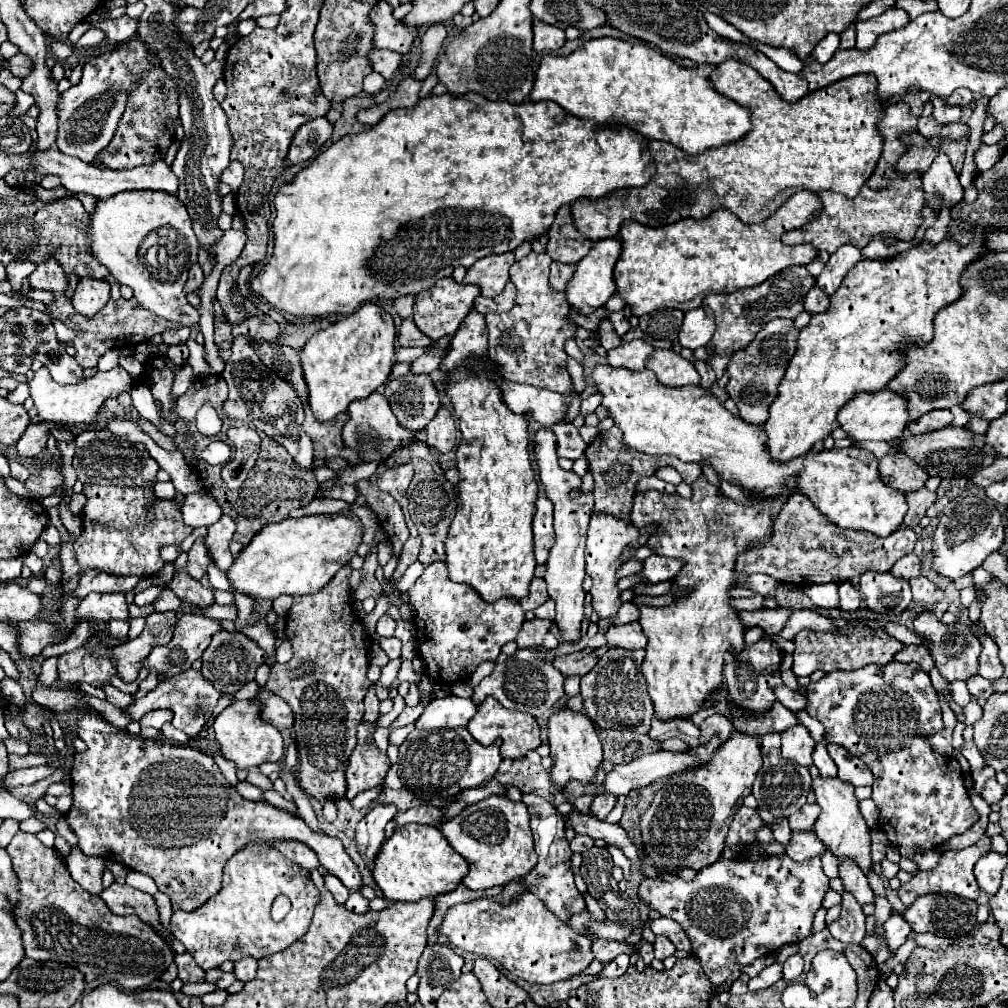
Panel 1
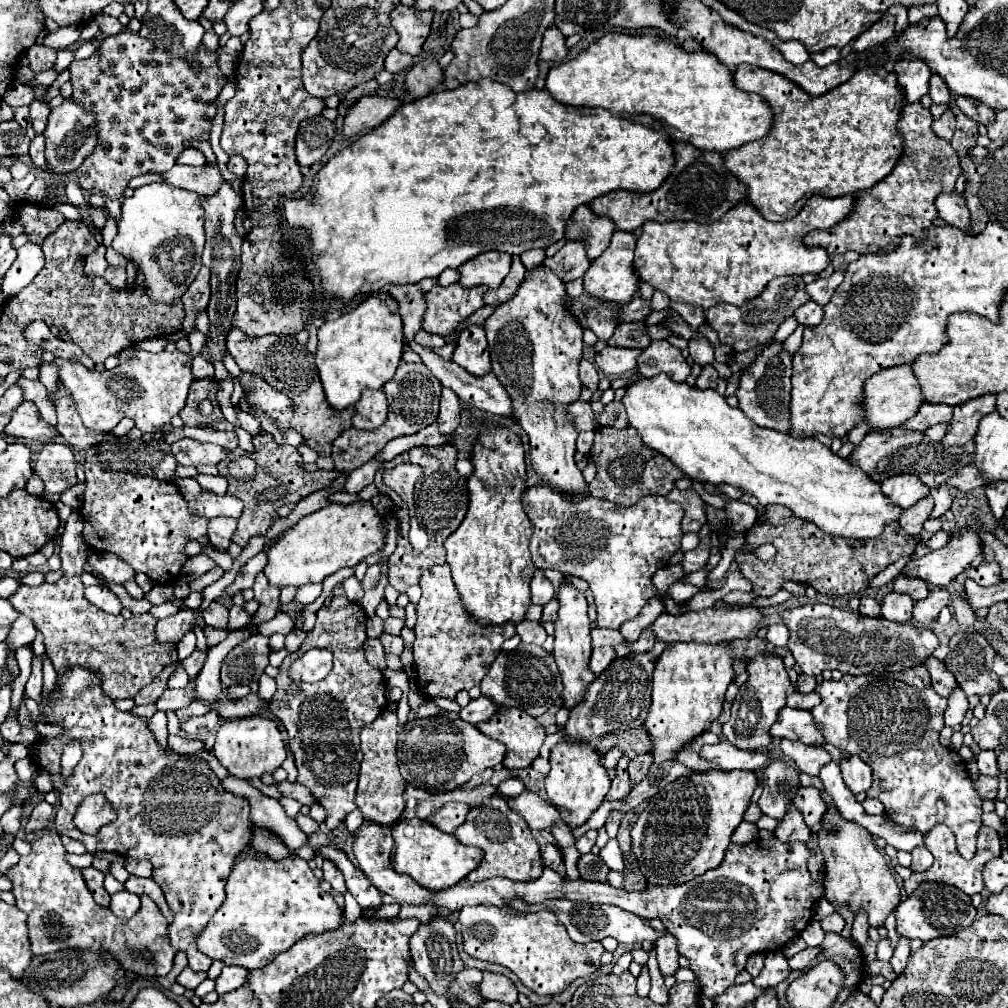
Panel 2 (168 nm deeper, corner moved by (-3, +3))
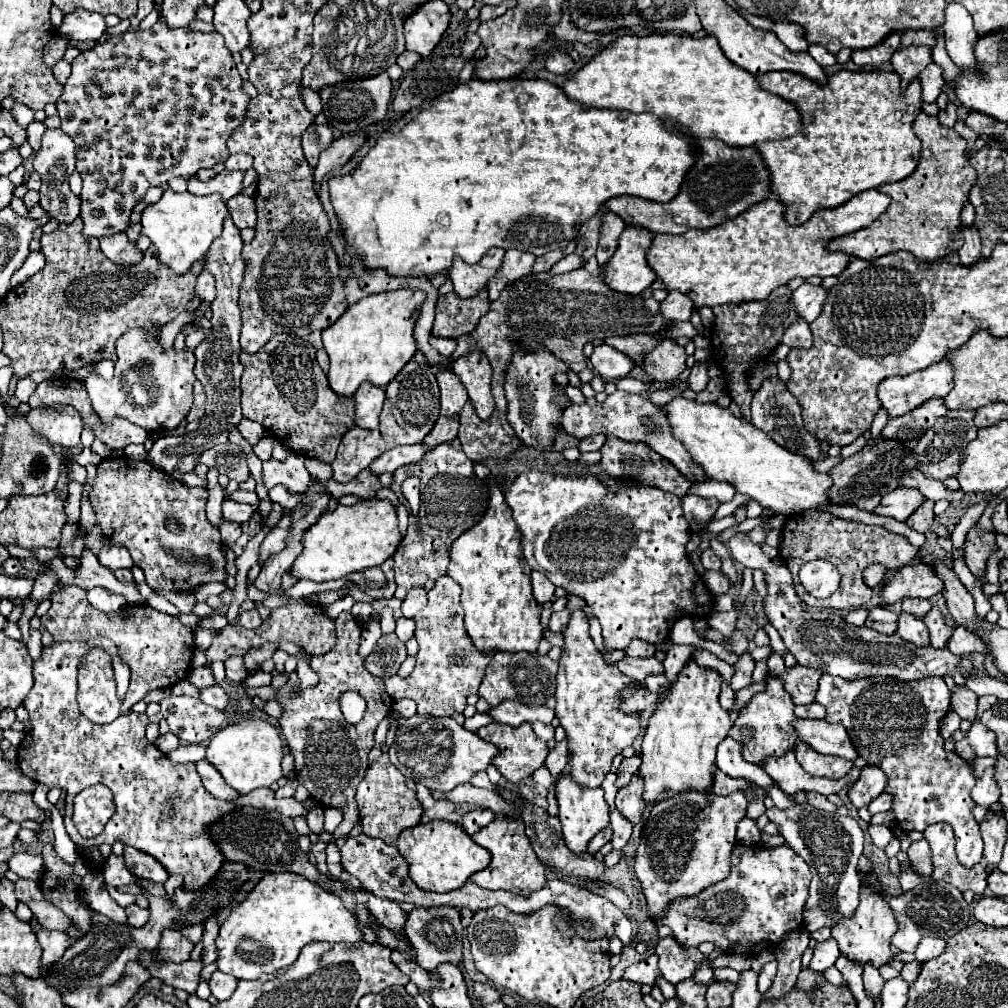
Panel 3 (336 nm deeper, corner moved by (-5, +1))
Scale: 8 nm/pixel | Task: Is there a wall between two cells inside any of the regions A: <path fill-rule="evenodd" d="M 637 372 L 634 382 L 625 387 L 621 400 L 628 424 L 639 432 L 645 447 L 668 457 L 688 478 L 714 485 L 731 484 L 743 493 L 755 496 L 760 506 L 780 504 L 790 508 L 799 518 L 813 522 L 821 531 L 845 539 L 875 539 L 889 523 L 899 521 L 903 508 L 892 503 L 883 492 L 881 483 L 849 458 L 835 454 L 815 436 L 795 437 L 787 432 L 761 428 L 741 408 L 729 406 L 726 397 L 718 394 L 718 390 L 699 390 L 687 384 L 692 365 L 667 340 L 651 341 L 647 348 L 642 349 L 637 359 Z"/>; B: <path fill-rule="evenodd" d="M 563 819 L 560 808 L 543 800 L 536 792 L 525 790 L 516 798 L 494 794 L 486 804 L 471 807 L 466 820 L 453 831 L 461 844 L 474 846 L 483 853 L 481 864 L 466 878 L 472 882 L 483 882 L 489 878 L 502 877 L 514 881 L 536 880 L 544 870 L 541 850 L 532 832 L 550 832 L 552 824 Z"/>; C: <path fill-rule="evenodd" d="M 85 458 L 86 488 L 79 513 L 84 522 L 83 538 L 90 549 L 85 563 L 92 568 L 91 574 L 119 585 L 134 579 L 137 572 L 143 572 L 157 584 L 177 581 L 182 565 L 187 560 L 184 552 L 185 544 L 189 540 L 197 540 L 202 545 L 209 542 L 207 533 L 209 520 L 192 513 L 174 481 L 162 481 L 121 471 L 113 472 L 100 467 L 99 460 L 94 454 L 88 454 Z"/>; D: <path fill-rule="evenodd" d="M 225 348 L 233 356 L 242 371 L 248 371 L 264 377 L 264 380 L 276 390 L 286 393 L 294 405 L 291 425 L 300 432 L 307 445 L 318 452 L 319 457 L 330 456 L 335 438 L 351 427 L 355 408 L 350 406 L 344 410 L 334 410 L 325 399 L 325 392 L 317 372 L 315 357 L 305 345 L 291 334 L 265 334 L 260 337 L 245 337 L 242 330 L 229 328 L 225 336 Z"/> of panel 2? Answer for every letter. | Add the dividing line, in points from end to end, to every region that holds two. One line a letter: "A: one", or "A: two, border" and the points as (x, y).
A: two, border (638, 374), (649, 377), (663, 372), (675, 381), (685, 382)
B: two, border (509, 798), (507, 803), (523, 818), (532, 831)
C: two, border (90, 552), (99, 551), (115, 554), (136, 572)
D: one

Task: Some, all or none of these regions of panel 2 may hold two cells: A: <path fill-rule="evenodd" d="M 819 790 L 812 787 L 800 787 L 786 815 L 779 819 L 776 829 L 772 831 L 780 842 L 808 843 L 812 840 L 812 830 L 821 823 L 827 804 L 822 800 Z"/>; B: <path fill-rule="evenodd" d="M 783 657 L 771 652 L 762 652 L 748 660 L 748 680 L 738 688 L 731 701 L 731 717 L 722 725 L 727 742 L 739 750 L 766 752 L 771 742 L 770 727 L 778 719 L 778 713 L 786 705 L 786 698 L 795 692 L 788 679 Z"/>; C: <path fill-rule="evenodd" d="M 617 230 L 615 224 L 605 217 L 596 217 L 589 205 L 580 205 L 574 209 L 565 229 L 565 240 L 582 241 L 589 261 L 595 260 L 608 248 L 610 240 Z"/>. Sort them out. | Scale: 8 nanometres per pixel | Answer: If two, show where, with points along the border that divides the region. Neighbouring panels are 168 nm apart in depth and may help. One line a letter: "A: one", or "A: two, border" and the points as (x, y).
A: two, border (793, 803), (803, 821), (810, 827)
B: one
C: one

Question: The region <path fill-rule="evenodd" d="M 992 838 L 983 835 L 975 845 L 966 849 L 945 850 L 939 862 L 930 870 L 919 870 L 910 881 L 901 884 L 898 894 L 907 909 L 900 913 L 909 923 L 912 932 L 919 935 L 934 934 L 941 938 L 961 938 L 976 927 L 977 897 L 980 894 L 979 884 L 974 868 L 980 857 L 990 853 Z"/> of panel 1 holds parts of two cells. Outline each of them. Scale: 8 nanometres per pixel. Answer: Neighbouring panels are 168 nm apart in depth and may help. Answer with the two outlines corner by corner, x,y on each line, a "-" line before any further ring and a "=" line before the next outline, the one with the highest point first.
983,835
975,845
966,847
966,849
964,848
959,851
945,850
940,856
939,862
936,862
935,867
930,868
930,870
919,870
915,875
913,874
910,881
901,884
898,890
898,897
903,902
903,906
909,907
909,905
915,902
917,897
929,893
952,893
958,895
958,897
976,900
980,894
980,888
975,878
974,868
980,857
984,857
991,852
991,844
992,838
988,835
=
929,893
917,897
915,902
906,907
903,913
903,919
909,923
912,932
919,935
934,934
941,938
961,938
976,927
976,912
978,904
975,900
958,897
952,893

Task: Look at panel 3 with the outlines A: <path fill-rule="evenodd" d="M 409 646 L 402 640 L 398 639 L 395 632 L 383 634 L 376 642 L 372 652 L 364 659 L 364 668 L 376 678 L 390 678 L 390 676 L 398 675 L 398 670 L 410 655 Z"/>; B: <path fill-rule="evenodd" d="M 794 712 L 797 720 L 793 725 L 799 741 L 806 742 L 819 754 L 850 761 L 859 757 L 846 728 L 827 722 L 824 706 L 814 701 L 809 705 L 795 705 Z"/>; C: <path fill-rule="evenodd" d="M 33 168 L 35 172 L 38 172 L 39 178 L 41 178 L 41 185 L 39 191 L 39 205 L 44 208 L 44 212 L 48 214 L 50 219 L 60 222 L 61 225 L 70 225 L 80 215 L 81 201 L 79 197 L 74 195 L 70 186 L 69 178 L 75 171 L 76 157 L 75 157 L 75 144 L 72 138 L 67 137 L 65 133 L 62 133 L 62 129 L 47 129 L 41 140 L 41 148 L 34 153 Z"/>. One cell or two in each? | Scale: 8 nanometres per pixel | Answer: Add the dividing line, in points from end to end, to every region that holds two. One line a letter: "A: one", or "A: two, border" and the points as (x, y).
A: one
B: two, border (797, 718), (811, 719), (824, 719)
C: one

